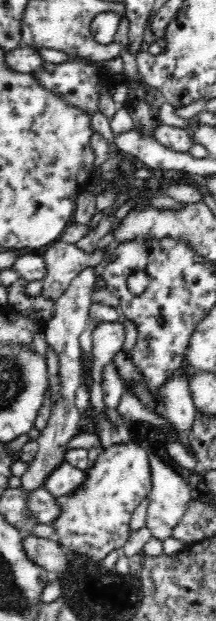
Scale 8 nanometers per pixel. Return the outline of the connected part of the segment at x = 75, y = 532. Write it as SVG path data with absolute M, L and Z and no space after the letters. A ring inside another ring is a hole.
M133 429L130 442L115 442L114 445L101 450L94 466L86 469L86 478L82 486L74 490L74 494L56 497L62 512L50 523L55 529L55 540L66 551L76 552L101 564L110 552L123 548L126 544L130 535L131 516L152 488L148 451L146 447L142 447L135 433Z

